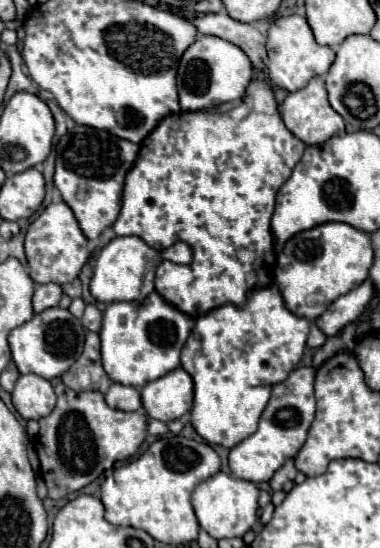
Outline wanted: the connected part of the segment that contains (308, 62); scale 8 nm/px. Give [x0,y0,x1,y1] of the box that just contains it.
[267,16,335,92]

